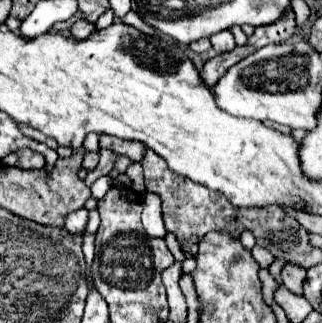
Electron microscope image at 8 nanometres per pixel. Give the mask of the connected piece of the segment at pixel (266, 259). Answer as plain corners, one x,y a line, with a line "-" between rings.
255,246
253,250
251,250
251,254
253,254
253,258
255,258
255,262
261,266
261,268
269,268
271,264
273,264
273,256
271,256
271,252
269,250
265,250
263,246

